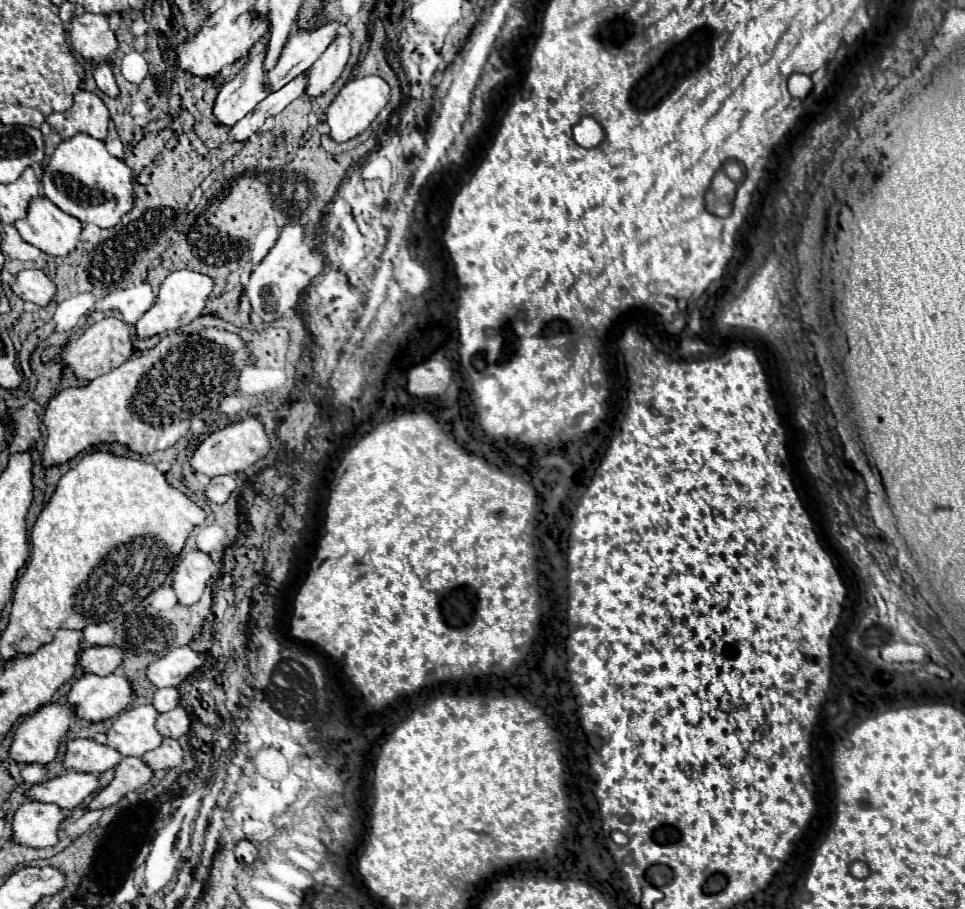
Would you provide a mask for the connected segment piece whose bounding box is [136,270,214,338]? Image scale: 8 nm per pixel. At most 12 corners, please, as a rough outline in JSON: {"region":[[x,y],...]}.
{"region":[[172,272],[136,338],[178,330],[202,314],[214,280]]}

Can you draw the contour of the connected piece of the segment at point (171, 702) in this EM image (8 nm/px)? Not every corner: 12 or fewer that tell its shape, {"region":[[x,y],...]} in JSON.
{"region":[[176,688],[156,690],[152,704],[168,712],[180,704]]}

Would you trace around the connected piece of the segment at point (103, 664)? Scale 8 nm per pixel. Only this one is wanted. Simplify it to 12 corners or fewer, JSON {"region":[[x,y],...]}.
{"region":[[118,646],[82,650],[84,672],[108,676],[120,668]]}

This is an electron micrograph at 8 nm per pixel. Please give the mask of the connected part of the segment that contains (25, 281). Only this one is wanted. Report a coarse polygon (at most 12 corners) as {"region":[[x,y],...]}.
{"region":[[22,270],[10,288],[48,306],[56,284],[42,270]]}

